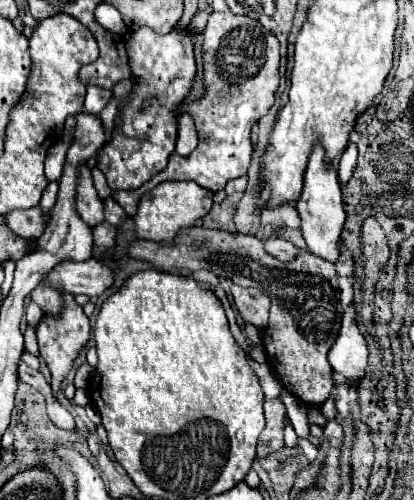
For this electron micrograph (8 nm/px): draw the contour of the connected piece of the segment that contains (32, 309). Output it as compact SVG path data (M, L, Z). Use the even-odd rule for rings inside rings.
M30 302L28 304L28 308L26 308L26 320L28 320L28 324L32 326L32 328L36 328L38 324L40 324L40 320L44 318L44 312L42 312L42 308L36 304L36 302Z

